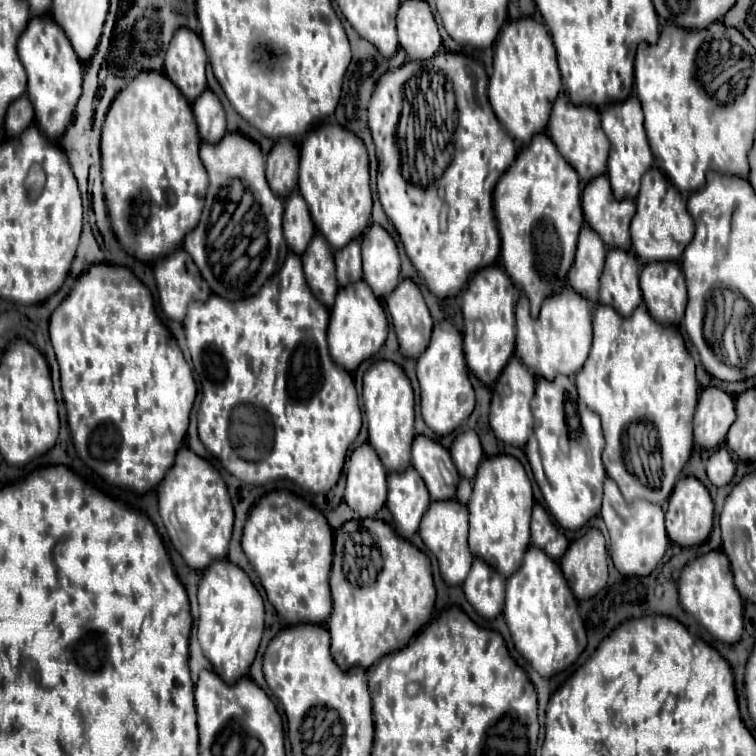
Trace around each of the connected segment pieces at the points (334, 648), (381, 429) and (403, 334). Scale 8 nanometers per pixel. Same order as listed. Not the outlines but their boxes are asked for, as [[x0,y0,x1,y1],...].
[[327,519,435,669],[363,359,415,471],[385,279,433,357]]

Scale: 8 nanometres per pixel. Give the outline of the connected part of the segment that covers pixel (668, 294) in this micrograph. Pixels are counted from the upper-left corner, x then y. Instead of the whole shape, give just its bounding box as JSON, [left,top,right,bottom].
[641,261,687,325]

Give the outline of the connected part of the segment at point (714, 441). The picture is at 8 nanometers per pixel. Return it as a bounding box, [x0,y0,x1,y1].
[693,387,735,449]

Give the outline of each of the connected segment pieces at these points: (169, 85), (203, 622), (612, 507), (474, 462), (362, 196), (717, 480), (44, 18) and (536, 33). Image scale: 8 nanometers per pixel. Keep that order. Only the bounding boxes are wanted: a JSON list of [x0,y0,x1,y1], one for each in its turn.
[[101,71,209,261],[197,559,265,683],[603,479,669,575],[451,431,483,479],[299,123,371,249],[707,445,735,487],[17,13,83,141],[489,17,561,143]]

